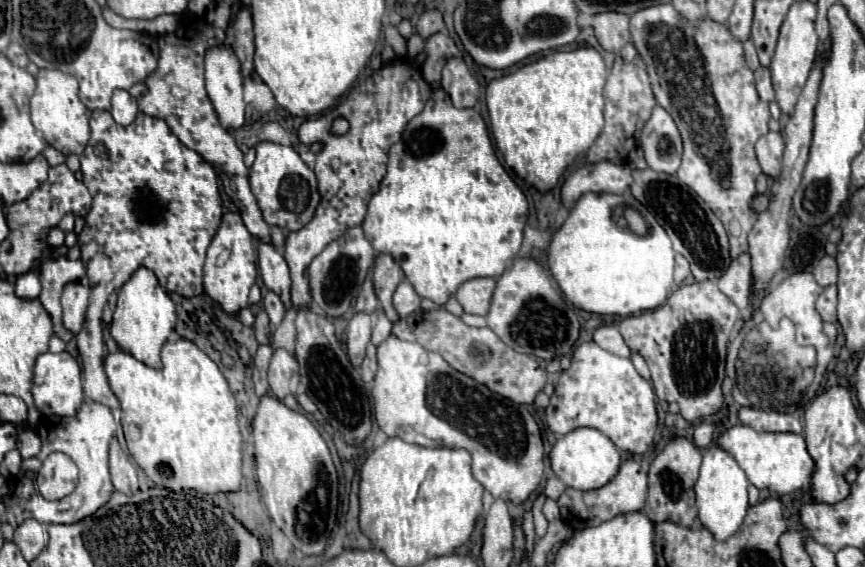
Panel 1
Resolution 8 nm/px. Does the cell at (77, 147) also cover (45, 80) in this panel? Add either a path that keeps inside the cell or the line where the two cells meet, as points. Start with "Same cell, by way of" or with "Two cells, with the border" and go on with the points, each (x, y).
Same cell, by way of (67, 141)

